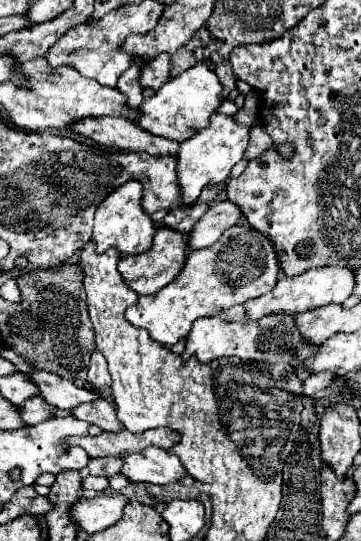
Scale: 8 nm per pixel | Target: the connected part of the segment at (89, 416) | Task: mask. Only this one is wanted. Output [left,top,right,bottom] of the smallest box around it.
[72,399,124,431]

